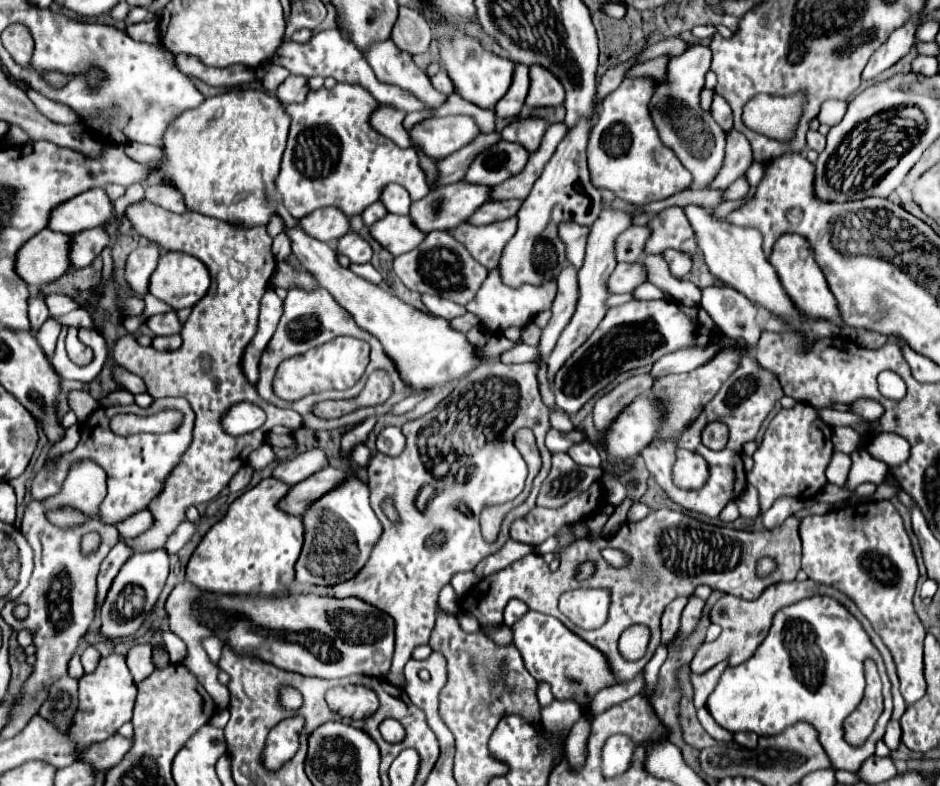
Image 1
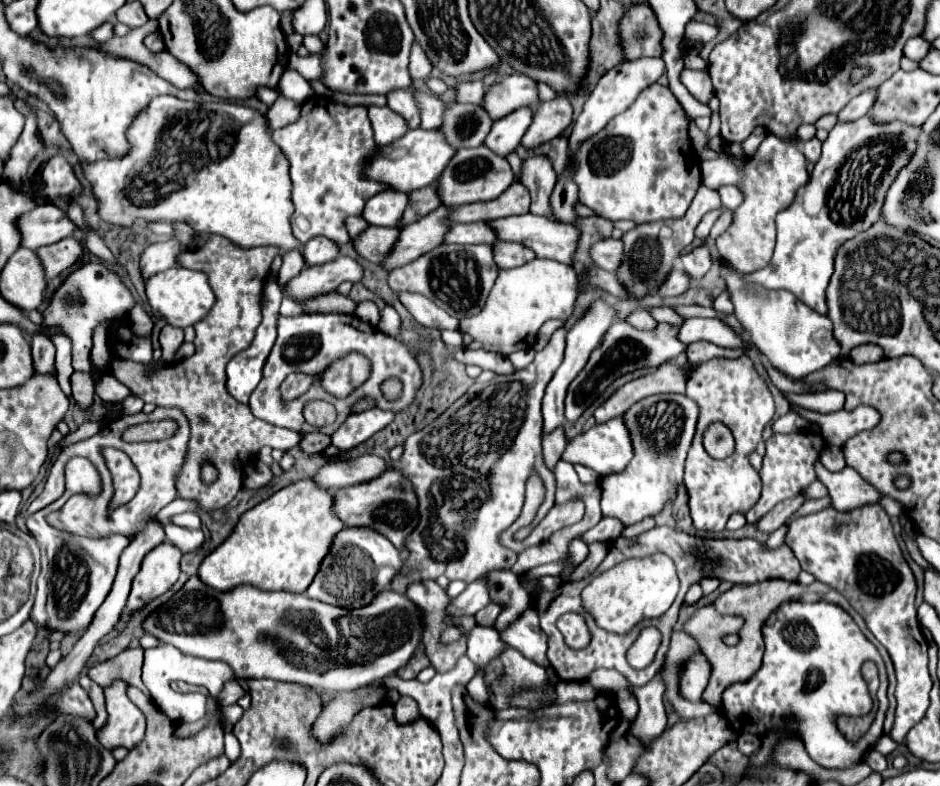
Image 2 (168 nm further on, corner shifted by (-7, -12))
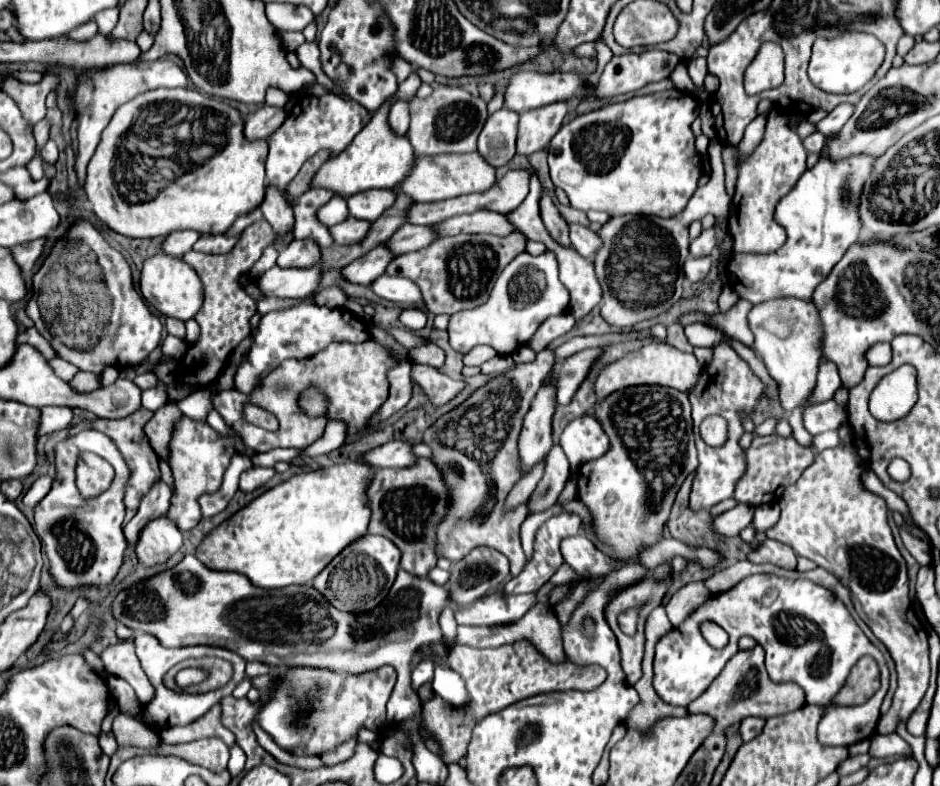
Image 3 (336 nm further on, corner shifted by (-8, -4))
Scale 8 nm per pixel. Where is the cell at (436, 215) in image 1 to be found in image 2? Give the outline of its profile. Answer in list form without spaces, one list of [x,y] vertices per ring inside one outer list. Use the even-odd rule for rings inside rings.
[[[439,206],[435,212],[421,218],[417,224],[409,224],[409,228],[403,228],[397,244],[393,246],[393,250],[389,250],[389,254],[393,256],[385,256],[385,262],[381,262],[383,270],[391,272],[393,268],[413,262],[417,256],[435,248],[437,244],[441,246],[443,234],[447,232],[447,228],[451,228],[449,212],[451,208]]]

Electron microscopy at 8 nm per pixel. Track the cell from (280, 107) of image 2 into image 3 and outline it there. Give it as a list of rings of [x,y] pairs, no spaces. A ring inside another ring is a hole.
[[[264,104],[262,108],[258,108],[256,112],[252,112],[246,118],[244,134],[246,134],[248,140],[268,138],[282,124],[282,120],[286,120],[286,116],[288,116],[286,108],[278,108],[278,106]]]

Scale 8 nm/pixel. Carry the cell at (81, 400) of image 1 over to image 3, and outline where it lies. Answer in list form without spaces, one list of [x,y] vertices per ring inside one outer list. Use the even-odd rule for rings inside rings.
[[[54,358],[54,360],[50,360],[50,366],[52,368],[56,368],[54,372],[62,378],[62,380],[66,380],[66,382],[70,382],[78,372],[80,372],[80,368],[74,368],[70,362],[66,362],[66,360],[62,360],[62,358]]]

